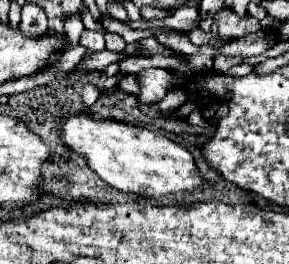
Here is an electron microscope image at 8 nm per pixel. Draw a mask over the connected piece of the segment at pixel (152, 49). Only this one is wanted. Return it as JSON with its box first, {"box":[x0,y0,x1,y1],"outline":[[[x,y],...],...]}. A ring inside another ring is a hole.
{"box":[139,37,171,55],"outline":[[[151,37],[151,41],[141,41],[139,49],[141,49],[141,51],[147,51],[147,55],[157,55],[157,53],[169,55],[169,53],[171,53],[171,49],[165,49],[155,37]]]}

